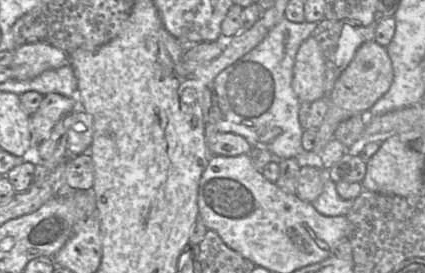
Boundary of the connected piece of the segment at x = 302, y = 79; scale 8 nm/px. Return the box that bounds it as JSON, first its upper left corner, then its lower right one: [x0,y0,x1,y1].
[292,36,326,102]

